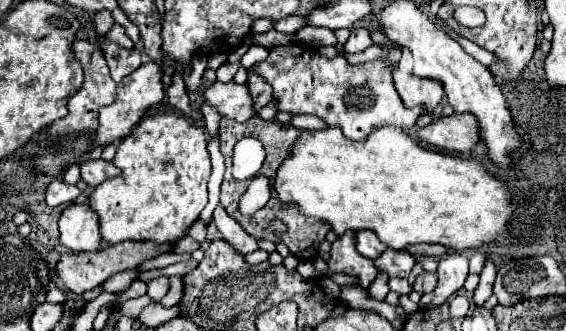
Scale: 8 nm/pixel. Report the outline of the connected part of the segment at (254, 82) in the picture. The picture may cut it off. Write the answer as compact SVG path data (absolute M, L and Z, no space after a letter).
M248 70L248 88L250 88L250 94L254 98L254 108L256 110L260 110L262 106L266 106L272 100L270 84L266 84L262 80L262 76L258 76L256 72L250 72L250 70Z

